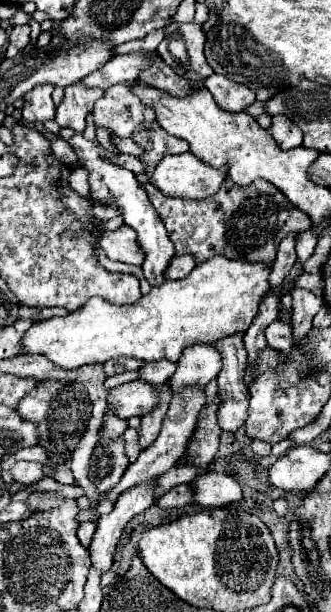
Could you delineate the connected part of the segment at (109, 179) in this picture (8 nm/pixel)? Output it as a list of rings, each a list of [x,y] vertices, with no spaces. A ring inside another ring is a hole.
[[[74,133],[74,137],[68,141],[72,145],[72,149],[76,151],[78,159],[86,165],[86,169],[90,171],[90,195],[96,199],[96,201],[102,201],[106,205],[116,205],[120,211],[122,211],[122,219],[126,221],[126,225],[130,225],[136,233],[138,233],[138,243],[140,247],[144,249],[146,253],[146,259],[144,259],[144,265],[142,265],[142,271],[144,271],[144,277],[148,279],[148,283],[152,287],[158,287],[164,283],[164,271],[168,269],[170,261],[174,259],[174,245],[172,241],[168,239],[168,233],[166,233],[166,227],[162,225],[156,209],[152,207],[152,203],[148,201],[146,197],[146,191],[142,191],[140,183],[136,181],[134,173],[128,171],[128,169],[122,169],[110,161],[104,161],[100,159],[98,155],[98,149],[96,149],[96,143],[92,141],[86,141],[82,137],[82,133]]]

